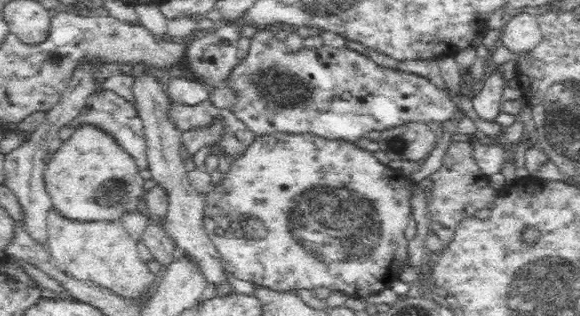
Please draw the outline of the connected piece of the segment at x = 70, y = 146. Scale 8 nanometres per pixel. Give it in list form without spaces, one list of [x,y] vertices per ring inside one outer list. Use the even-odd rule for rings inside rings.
[[[83,125],[71,139],[63,140],[56,152],[46,158],[44,186],[52,201],[52,209],[60,217],[77,222],[118,221],[139,203],[139,172],[134,157],[129,155],[104,131]]]

